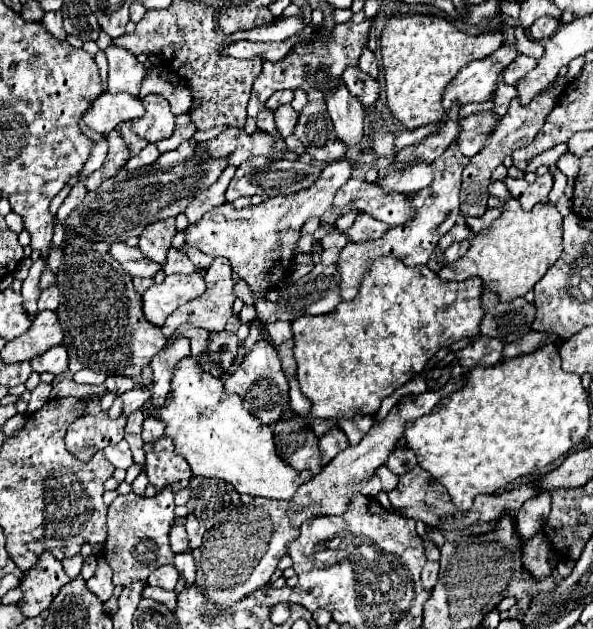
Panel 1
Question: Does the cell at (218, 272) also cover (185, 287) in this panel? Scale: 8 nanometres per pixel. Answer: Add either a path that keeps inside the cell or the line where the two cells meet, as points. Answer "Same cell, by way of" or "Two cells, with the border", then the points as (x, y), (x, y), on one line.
Two cells, with the border (161, 327), (180, 306), (198, 299), (204, 294), (206, 283), (203, 272)

